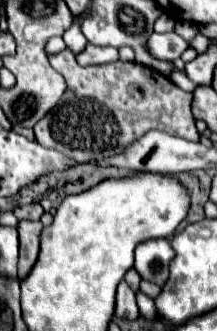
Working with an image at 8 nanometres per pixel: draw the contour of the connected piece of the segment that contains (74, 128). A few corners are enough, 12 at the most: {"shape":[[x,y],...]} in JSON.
{"shape":[[137,62],[79,66],[35,124],[41,146],[101,162],[149,130],[199,142],[191,92]]}

